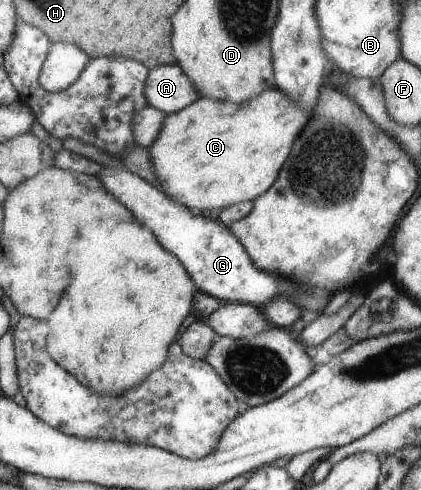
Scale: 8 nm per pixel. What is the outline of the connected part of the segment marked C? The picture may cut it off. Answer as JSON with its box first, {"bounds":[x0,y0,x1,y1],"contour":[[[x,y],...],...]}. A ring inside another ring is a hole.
{"bounds":[147,86,313,220],"contour":[[[267,86],[259,98],[231,104],[211,98],[198,97],[192,104],[164,116],[161,129],[147,147],[149,162],[163,194],[194,214],[208,211],[208,218],[217,220],[221,210],[253,201],[271,187],[289,155],[292,143],[313,116],[313,108],[301,108],[275,86]]]}

